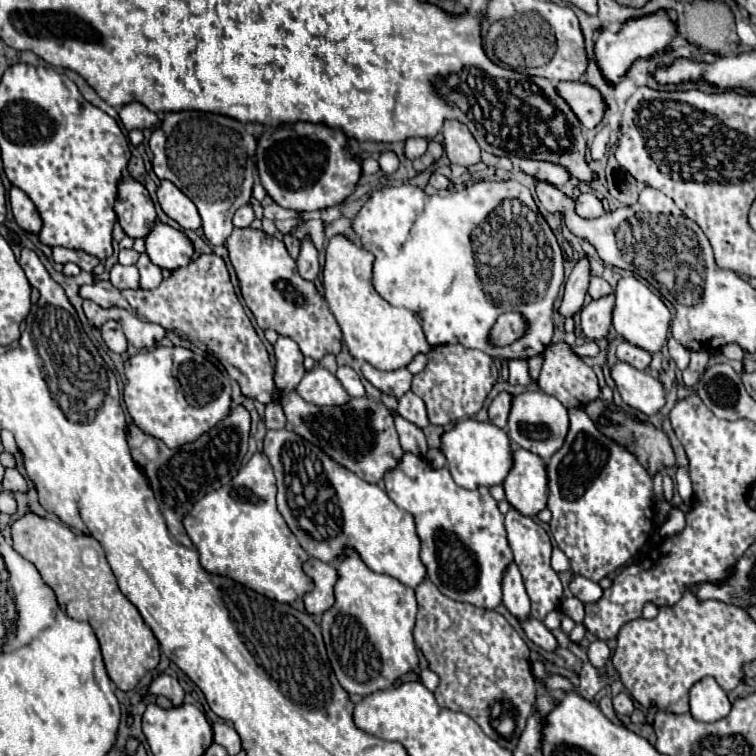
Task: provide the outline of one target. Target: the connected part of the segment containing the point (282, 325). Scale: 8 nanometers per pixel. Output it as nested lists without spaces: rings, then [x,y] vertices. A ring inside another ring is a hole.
[[[234,228],[226,246],[240,282],[240,294],[262,330],[272,328],[282,336],[290,336],[300,346],[300,352],[314,360],[340,352],[342,332],[338,322],[318,294],[314,282],[308,282],[298,274],[296,262],[290,258],[282,240],[262,230]]]

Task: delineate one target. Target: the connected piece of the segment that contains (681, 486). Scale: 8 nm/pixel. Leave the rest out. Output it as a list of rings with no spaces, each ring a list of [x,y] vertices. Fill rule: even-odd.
[[[678,466],[676,470],[676,484],[678,484],[678,492],[680,492],[680,498],[692,506],[692,496],[694,496],[694,490],[692,490],[692,482],[690,482],[690,476],[688,476],[688,470]]]

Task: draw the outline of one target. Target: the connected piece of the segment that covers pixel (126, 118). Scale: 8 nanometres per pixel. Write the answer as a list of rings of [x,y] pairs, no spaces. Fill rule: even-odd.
[[[130,102],[126,106],[122,106],[120,110],[120,120],[126,126],[126,130],[144,130],[144,128],[152,128],[154,124],[158,124],[158,114],[150,112],[144,104],[138,102]]]

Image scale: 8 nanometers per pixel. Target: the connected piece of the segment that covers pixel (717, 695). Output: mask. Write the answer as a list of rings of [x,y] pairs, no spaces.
[[[706,676],[698,680],[690,692],[690,714],[698,722],[716,722],[728,716],[730,712],[730,700],[726,692],[718,686],[718,682],[712,676]]]

